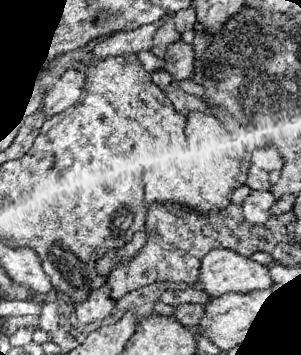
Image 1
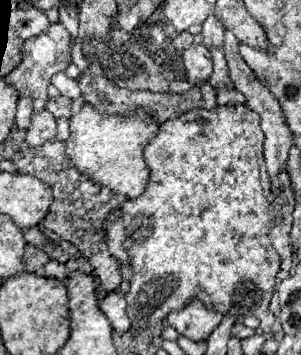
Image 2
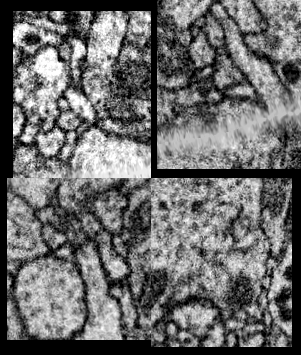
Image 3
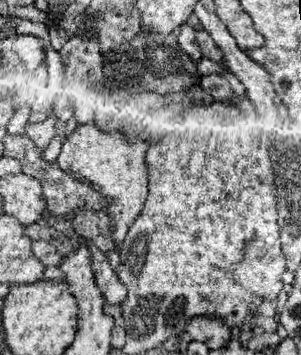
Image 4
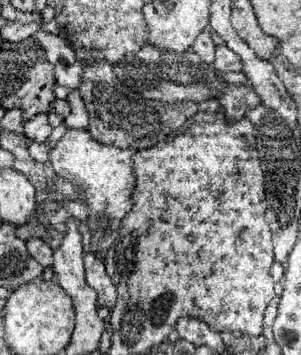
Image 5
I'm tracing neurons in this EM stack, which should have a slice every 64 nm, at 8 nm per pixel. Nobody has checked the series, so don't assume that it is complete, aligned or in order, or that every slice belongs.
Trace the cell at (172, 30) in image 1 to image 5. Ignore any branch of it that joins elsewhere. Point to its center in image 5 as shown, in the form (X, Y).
(237, 99)

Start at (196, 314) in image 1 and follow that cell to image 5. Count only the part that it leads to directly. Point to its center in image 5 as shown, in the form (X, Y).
(42, 253)

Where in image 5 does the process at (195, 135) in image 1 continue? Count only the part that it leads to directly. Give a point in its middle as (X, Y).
(103, 172)

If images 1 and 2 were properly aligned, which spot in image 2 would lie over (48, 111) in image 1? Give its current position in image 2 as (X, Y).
(277, 189)

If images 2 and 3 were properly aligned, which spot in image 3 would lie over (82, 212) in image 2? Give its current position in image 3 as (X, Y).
(91, 195)

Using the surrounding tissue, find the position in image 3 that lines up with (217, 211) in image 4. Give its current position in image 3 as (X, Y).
(207, 192)

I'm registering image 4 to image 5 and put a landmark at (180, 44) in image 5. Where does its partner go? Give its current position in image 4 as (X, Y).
(166, 33)

